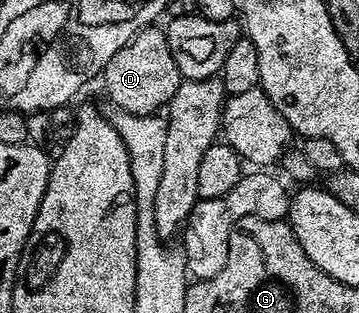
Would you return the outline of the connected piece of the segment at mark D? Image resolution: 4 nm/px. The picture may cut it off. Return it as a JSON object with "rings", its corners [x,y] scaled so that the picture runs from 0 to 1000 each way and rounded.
{"rings":[[[409,86],[384,102],[365,131],[298,201],[290,224],[295,297],[318,348],[357,355],[368,374],[415,374],[460,351],[490,278],[513,256],[479,188],[479,150],[468,150],[460,89]]]}

